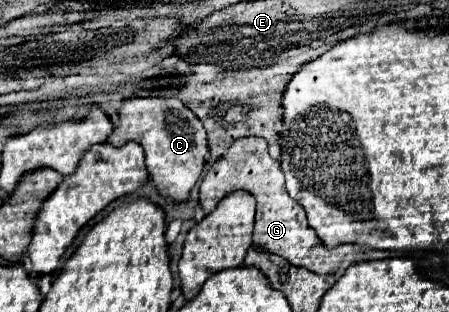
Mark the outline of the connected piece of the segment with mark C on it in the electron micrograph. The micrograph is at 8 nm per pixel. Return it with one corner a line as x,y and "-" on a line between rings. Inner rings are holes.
131,98
123,102
123,108
119,112
119,126
113,130
109,144
113,146
123,146
127,142
137,142
143,146
145,150
145,162
147,162
147,170
153,178
155,188
159,188
159,192
171,200
173,204
185,204
189,200
189,194
193,190
193,186
197,184
203,166
207,162
207,152
209,152
209,144
207,144
207,134
205,128
201,124
201,120
187,108
183,106
181,100
177,98

